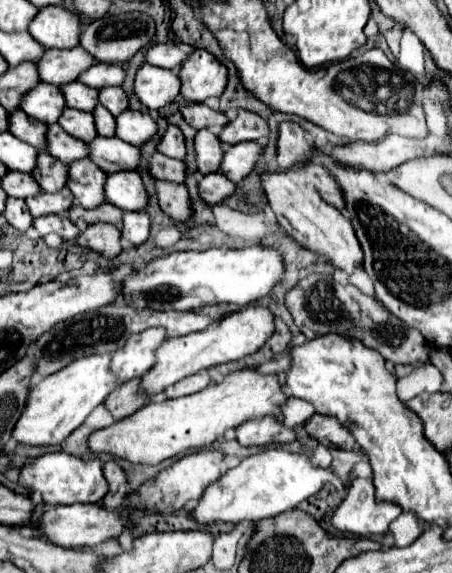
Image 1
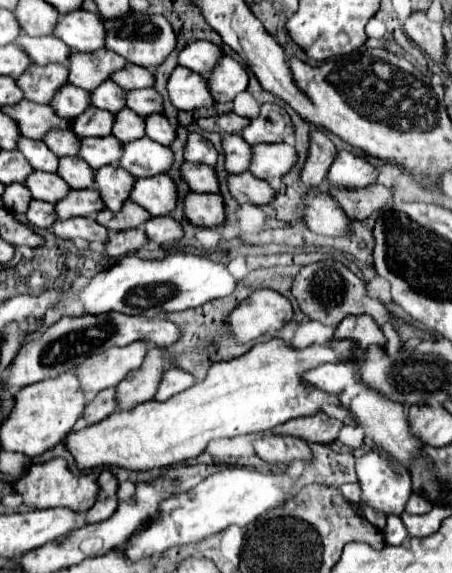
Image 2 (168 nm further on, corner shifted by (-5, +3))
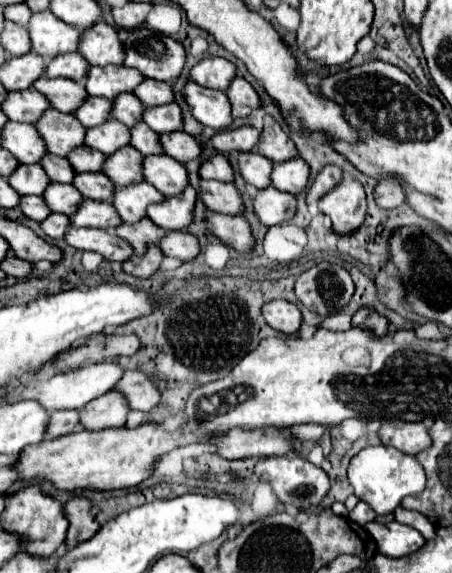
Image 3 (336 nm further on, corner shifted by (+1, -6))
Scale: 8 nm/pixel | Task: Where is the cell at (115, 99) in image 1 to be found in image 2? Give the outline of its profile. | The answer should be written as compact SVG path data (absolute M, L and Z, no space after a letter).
M152 87L128 91L128 99L126 101L128 101L128 107L132 111L136 111L138 115L142 115L142 117L148 117L148 115L164 111L164 99Z

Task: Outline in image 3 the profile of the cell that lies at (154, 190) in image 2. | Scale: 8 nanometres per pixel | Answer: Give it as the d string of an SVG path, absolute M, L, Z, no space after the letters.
M186 186L180 194L150 204L146 212L156 226L164 230L182 230L192 220L194 202L196 202L196 190L192 186Z

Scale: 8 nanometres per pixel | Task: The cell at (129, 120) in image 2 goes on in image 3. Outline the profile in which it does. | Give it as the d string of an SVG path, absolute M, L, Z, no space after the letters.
M136 122L130 128L130 146L140 150L140 154L160 154L158 134L148 130L148 126L144 126L144 122Z

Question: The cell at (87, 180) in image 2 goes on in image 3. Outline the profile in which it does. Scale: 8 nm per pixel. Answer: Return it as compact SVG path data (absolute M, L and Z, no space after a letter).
M100 172L76 174L72 184L84 198L90 198L90 200L110 200L110 194L114 190L114 184Z

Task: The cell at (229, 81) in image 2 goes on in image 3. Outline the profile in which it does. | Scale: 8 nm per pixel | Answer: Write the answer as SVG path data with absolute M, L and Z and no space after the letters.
M236 76L224 92L226 92L228 100L230 100L232 116L234 118L244 118L254 108L260 108L260 98L258 98L256 90L244 78L240 78L240 76Z

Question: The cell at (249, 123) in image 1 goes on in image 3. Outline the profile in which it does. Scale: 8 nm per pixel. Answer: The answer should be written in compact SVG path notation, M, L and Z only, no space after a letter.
M264 116L264 130L260 136L260 144L256 146L258 154L274 160L274 162L284 162L288 158L298 156L298 150L294 142L288 138L288 134L276 124L272 116Z

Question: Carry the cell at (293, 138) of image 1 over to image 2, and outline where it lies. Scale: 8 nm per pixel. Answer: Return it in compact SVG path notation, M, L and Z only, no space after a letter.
M318 129L312 131L310 155L302 169L302 183L306 189L314 189L324 183L334 157L336 157L334 143L322 131L318 131Z

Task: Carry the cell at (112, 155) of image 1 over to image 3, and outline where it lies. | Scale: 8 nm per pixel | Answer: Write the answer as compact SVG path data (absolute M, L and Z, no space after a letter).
M164 154L144 156L142 174L144 174L144 182L152 184L164 196L178 194L188 184L184 164L176 162L174 158L168 158Z

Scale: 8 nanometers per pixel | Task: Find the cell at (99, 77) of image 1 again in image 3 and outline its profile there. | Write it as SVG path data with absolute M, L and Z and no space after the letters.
M144 78L134 90L132 94L136 94L136 98L144 104L144 106L158 106L158 104L168 104L172 102L174 94L172 94L172 86L168 82L158 82L152 78Z

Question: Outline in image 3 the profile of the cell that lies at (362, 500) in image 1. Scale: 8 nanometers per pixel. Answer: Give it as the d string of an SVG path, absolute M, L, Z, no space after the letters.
M384 444L360 450L350 460L348 478L354 488L354 496L368 502L378 516L392 514L400 506L402 498L406 498L410 494L420 494L426 486L426 474L422 470L422 466L416 462L416 458L406 456L400 450L384 446Z

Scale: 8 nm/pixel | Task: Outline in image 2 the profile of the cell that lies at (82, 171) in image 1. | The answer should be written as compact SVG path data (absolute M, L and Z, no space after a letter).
M106 165L96 171L96 189L102 193L102 199L110 211L122 209L126 199L130 199L134 181L134 175L126 173L122 167Z

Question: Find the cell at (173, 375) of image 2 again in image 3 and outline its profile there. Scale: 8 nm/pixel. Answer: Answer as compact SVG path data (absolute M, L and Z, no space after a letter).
M126 370L124 378L120 380L120 386L114 386L114 390L124 390L124 394L128 394L132 410L150 412L150 408L154 408L162 400L162 392L156 380L148 378L144 372L138 370Z

